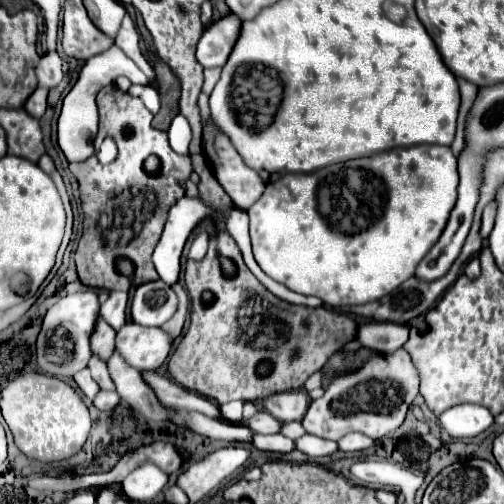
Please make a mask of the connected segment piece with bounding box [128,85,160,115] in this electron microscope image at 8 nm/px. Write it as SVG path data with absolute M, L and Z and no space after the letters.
M132 85L128 89L130 95L134 97L140 97L144 101L144 105L156 115L158 109L160 109L160 99L158 99L158 91L152 87L152 85Z

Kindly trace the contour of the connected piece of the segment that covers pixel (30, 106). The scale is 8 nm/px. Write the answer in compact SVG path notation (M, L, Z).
M38 87L38 89L28 97L24 109L26 109L34 119L40 119L40 117L46 113L46 107L48 107L48 105L46 105L46 97L48 97L48 89Z

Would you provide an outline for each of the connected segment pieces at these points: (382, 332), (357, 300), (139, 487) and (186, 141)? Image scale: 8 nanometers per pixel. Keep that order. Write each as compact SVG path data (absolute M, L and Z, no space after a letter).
M366 323L358 329L358 341L378 353L394 353L408 341L408 327L398 323Z
M412 145L412 147L396 147L390 151L382 151L370 157L362 159L350 159L344 163L328 165L324 169L318 169L314 173L306 175L284 175L274 183L266 185L266 191L262 197L248 209L250 217L250 237L252 237L252 249L258 265L266 275L270 275L274 281L284 283L296 293L314 295L320 297L330 307L342 307L342 305L362 305L370 303L374 299L380 299L400 287L406 279L414 275L416 265L420 259L432 249L432 245L438 241L440 233L446 227L446 221L450 217L452 207L456 205L456 187L458 187L458 169L456 169L456 155L450 147L442 145Z
M146 463L134 469L122 481L122 491L138 503L148 503L158 497L158 493L166 487L166 483L168 483L168 475L158 465Z
M176 117L168 129L170 135L170 147L180 153L180 155L190 155L189 145L192 141L192 131L190 123L186 121L186 117Z

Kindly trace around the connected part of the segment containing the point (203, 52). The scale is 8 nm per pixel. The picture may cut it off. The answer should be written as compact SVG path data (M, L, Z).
M234 13L212 23L200 37L196 59L202 67L224 67L242 29L242 19Z

